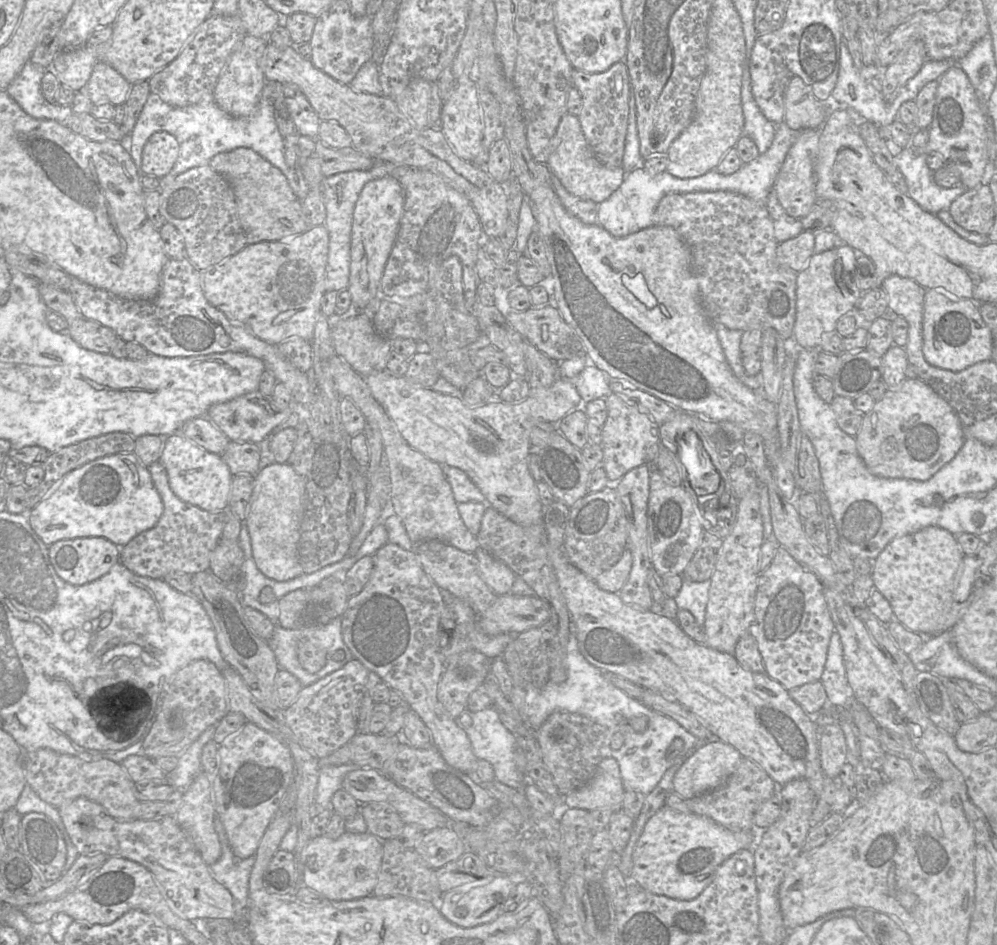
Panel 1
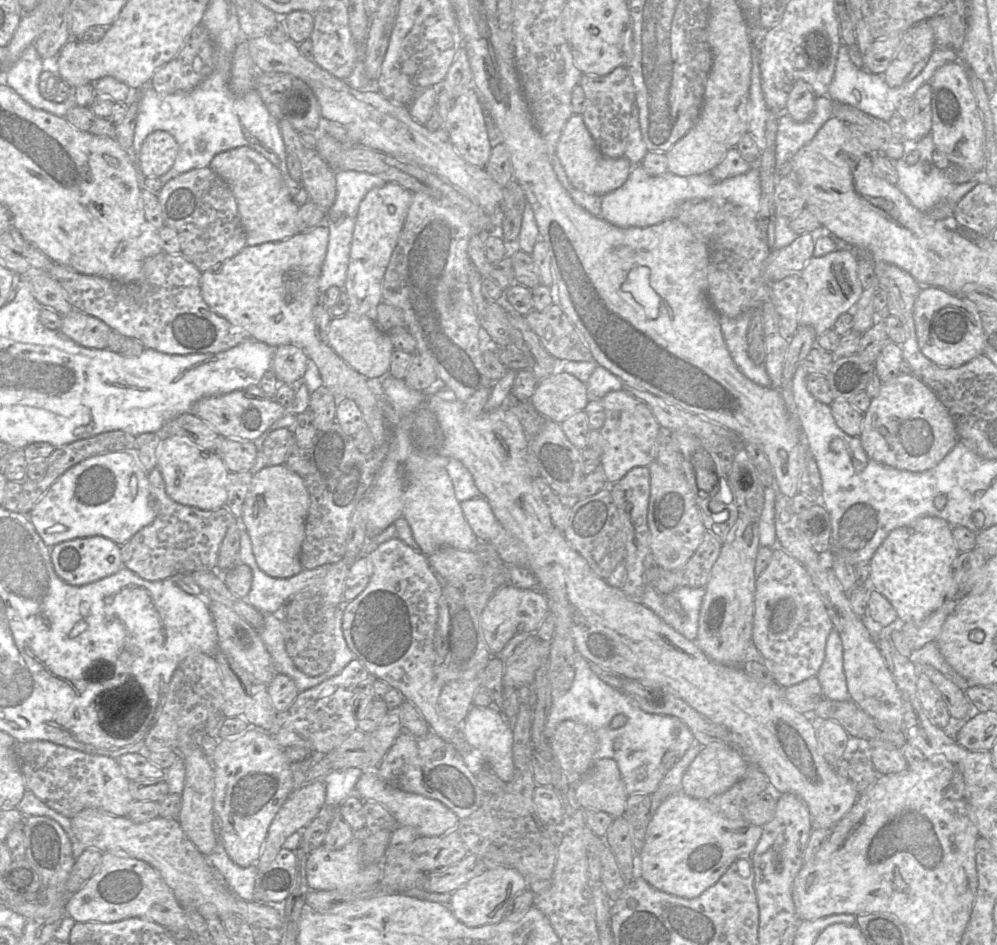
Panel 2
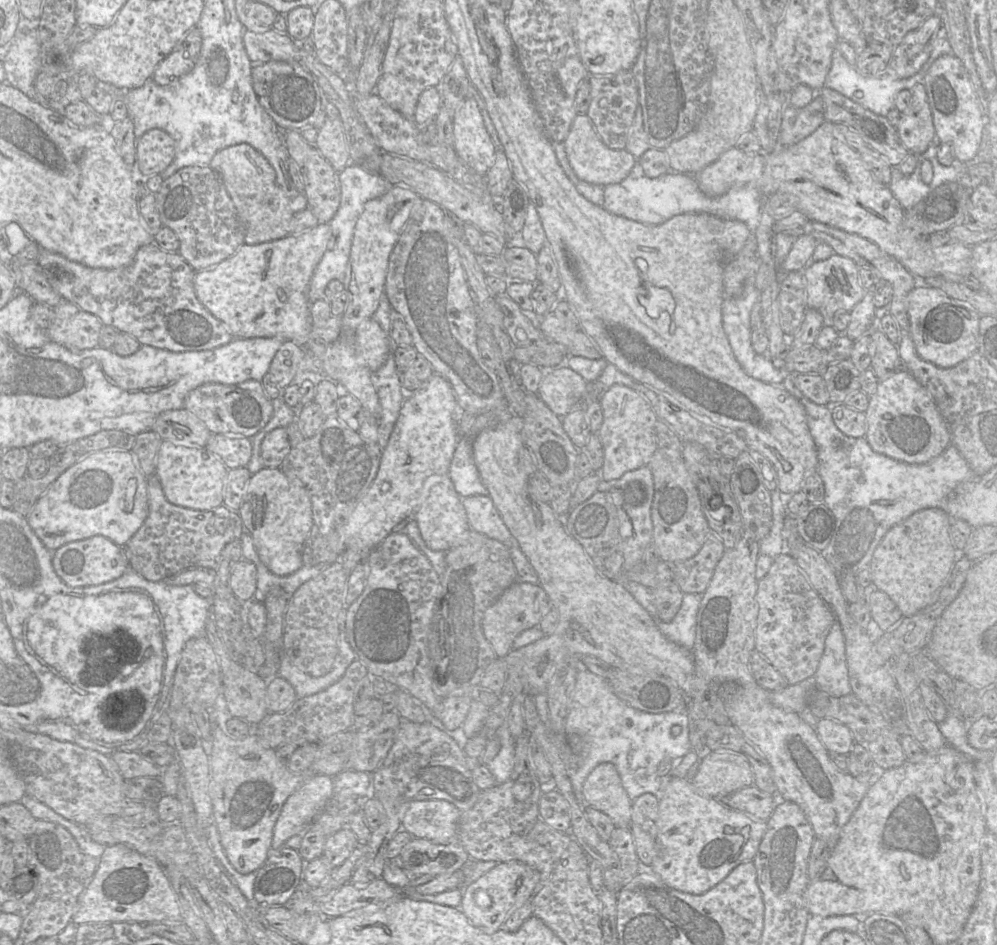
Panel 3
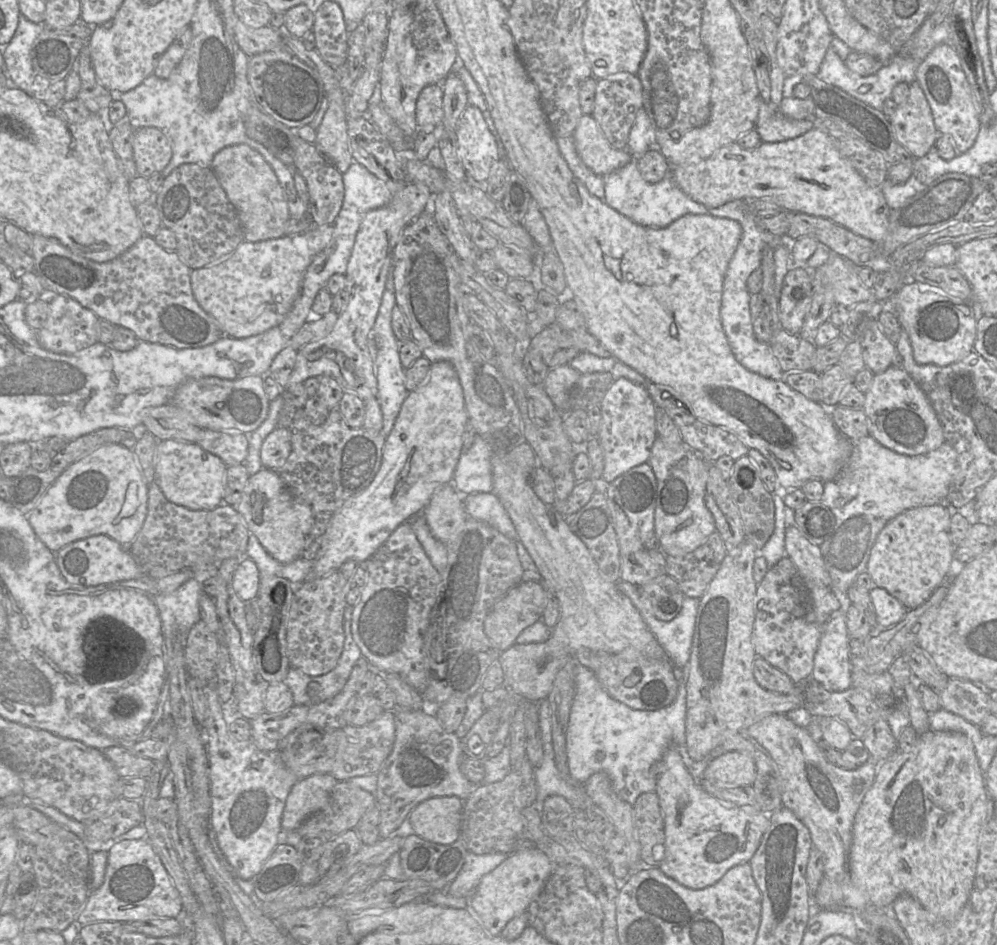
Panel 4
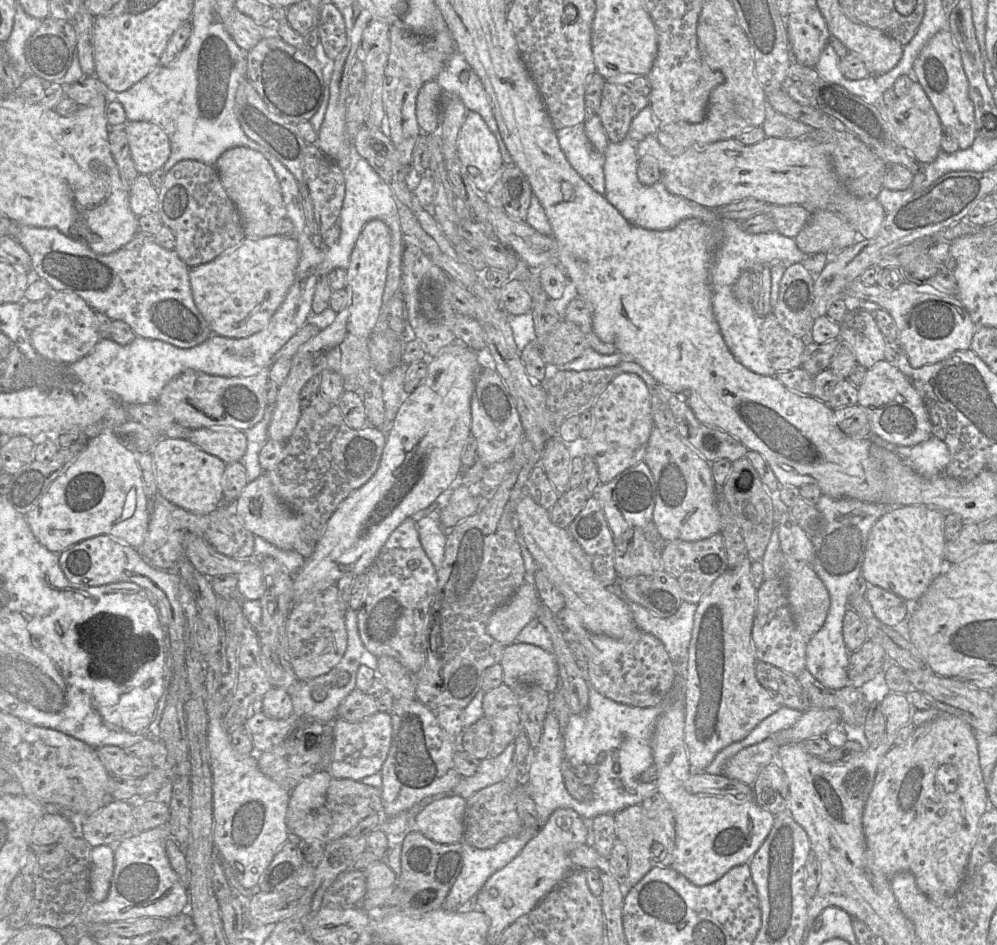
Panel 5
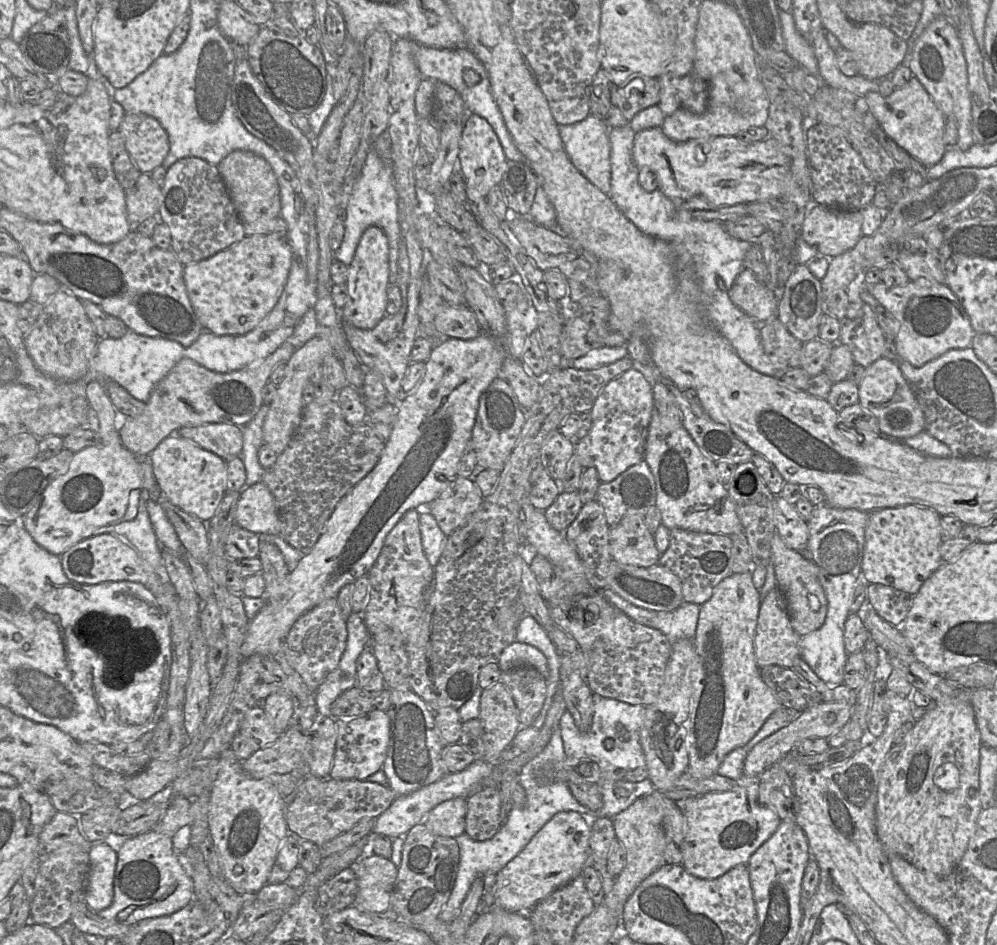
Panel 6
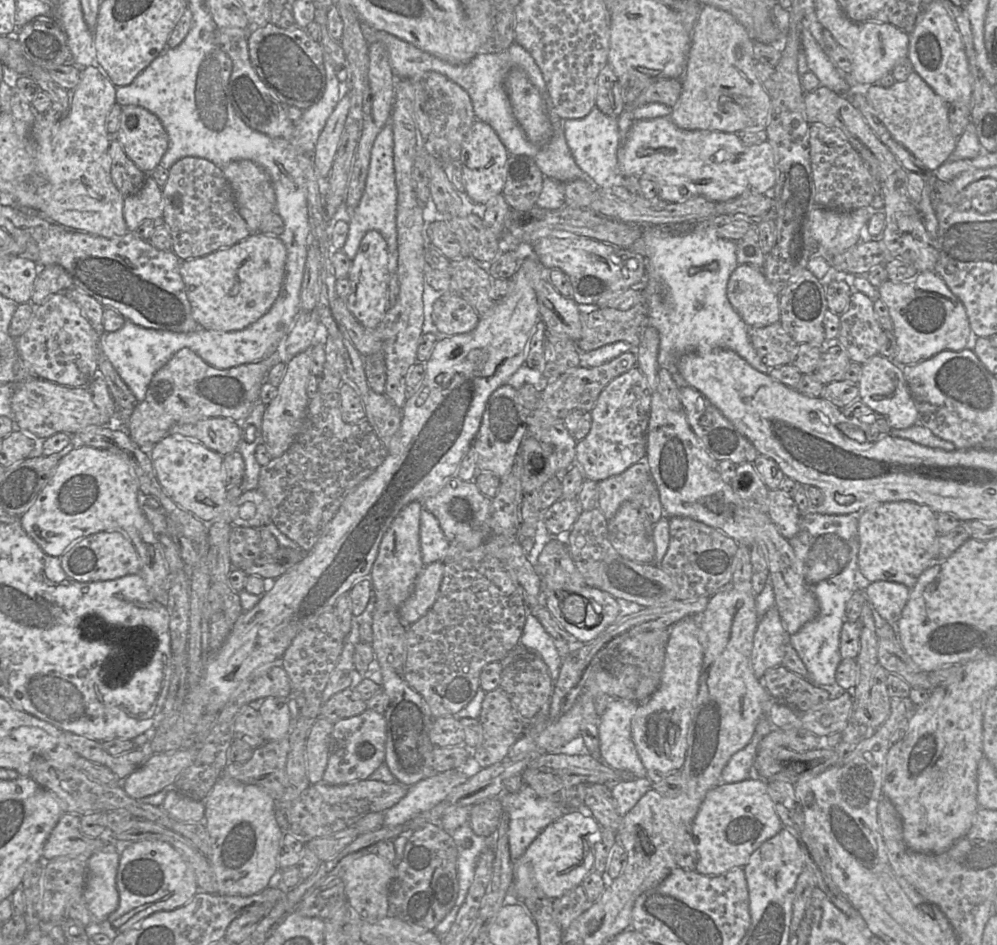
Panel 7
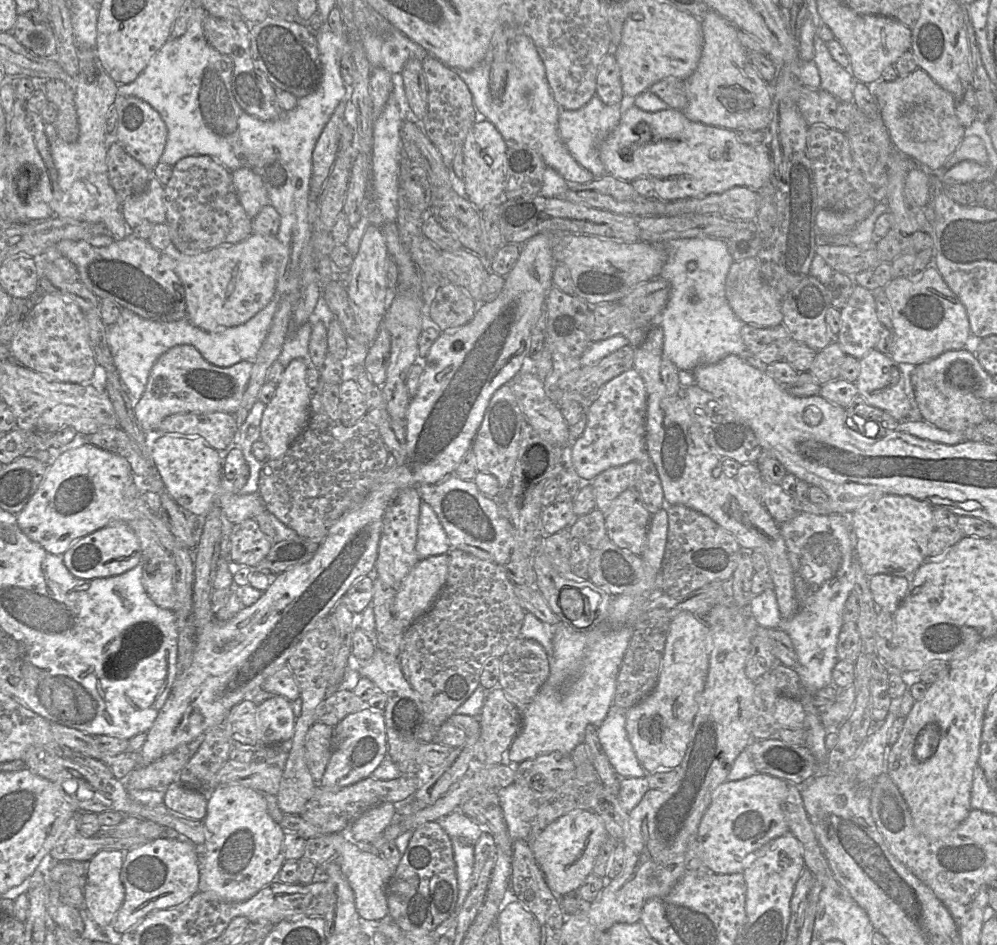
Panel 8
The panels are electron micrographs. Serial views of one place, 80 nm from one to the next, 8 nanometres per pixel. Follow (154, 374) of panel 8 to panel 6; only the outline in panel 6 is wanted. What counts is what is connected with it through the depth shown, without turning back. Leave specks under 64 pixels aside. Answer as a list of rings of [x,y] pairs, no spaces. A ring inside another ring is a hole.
[[[284,342],[256,367],[227,373],[207,369],[191,358],[180,359],[154,386],[143,413],[126,417],[119,430],[122,444],[137,457],[144,457],[149,456],[160,441],[182,427],[214,422],[244,426],[263,404],[262,389],[272,370],[279,363],[286,363],[295,349]]]

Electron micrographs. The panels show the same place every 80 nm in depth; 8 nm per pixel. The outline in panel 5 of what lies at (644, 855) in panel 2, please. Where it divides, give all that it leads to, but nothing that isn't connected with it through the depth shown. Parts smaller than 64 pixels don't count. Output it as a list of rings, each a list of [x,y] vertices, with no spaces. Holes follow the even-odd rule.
[[[683,686],[683,695],[681,695],[681,693],[678,693],[673,703],[657,718],[652,741],[651,741],[651,748],[652,748],[652,755],[654,760],[653,763],[656,765],[658,770],[658,778],[656,781],[657,791],[669,803],[674,813],[675,850],[674,850],[674,860],[671,867],[678,873],[682,874],[685,878],[687,878],[692,884],[696,886],[705,886],[719,880],[726,872],[728,872],[733,867],[744,863],[748,863],[750,861],[750,859],[753,857],[753,855],[757,852],[757,850],[760,848],[760,846],[767,838],[774,823],[774,815],[769,811],[766,811],[762,809],[760,806],[758,806],[754,798],[746,802],[736,803],[723,797],[698,796],[689,793],[685,788],[685,783],[688,780],[688,778],[691,776],[691,765],[689,764],[688,761],[686,745],[684,742],[684,725],[685,725],[685,704],[684,704],[684,686]]]

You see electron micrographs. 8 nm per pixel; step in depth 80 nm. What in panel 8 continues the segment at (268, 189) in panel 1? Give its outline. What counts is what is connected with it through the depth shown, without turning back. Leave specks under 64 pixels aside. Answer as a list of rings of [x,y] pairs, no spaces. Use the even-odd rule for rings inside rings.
[[[246,167],[231,171],[231,177],[241,205],[253,219],[270,202],[261,177]]]

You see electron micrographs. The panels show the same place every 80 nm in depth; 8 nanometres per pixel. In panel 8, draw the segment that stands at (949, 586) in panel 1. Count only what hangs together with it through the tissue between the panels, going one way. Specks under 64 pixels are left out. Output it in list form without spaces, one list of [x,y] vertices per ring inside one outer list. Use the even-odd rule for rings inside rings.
[[[885,494],[866,501],[850,514],[848,522],[855,538],[855,559],[868,577],[888,574],[910,578],[926,560],[939,562],[945,558],[945,553],[928,557],[928,543],[935,528],[933,508],[924,501]]]

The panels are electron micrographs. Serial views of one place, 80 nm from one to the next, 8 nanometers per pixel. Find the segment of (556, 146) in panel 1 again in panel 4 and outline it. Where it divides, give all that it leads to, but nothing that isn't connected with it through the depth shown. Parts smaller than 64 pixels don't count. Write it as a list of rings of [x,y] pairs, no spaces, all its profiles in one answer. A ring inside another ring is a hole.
[[[582,114],[572,136],[579,157],[597,175],[612,173],[633,157],[628,149],[611,146],[592,115]]]

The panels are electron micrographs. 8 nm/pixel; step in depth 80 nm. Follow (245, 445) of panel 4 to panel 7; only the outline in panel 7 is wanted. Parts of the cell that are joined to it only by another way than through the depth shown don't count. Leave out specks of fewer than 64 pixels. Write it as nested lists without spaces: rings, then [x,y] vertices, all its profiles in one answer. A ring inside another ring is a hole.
[[[208,417],[191,423],[177,423],[168,430],[168,434],[174,433],[194,437],[223,457],[237,450],[240,440],[239,425],[226,417]]]

